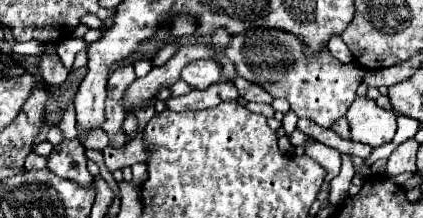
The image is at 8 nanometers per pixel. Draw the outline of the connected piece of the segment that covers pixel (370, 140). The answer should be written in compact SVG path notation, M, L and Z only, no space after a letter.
M357 97L347 111L353 141L369 147L379 147L393 139L397 129L395 119L395 113L377 107L377 103L367 97Z

